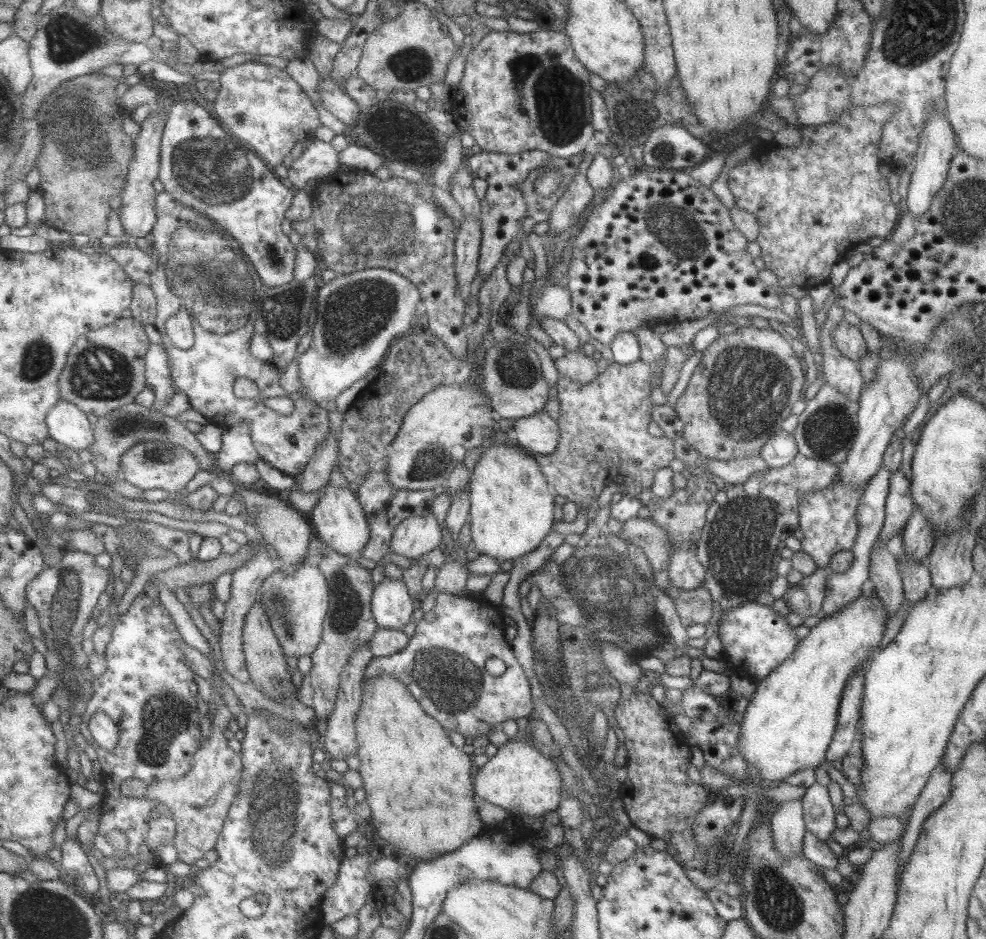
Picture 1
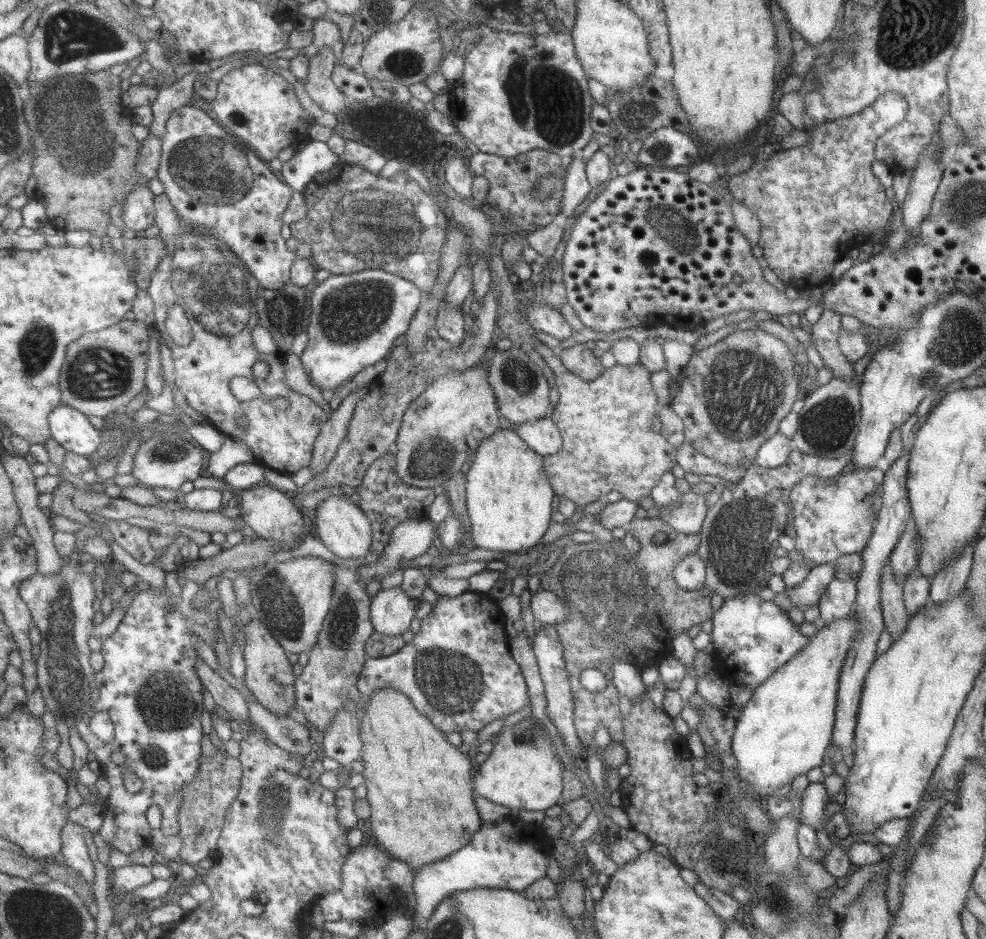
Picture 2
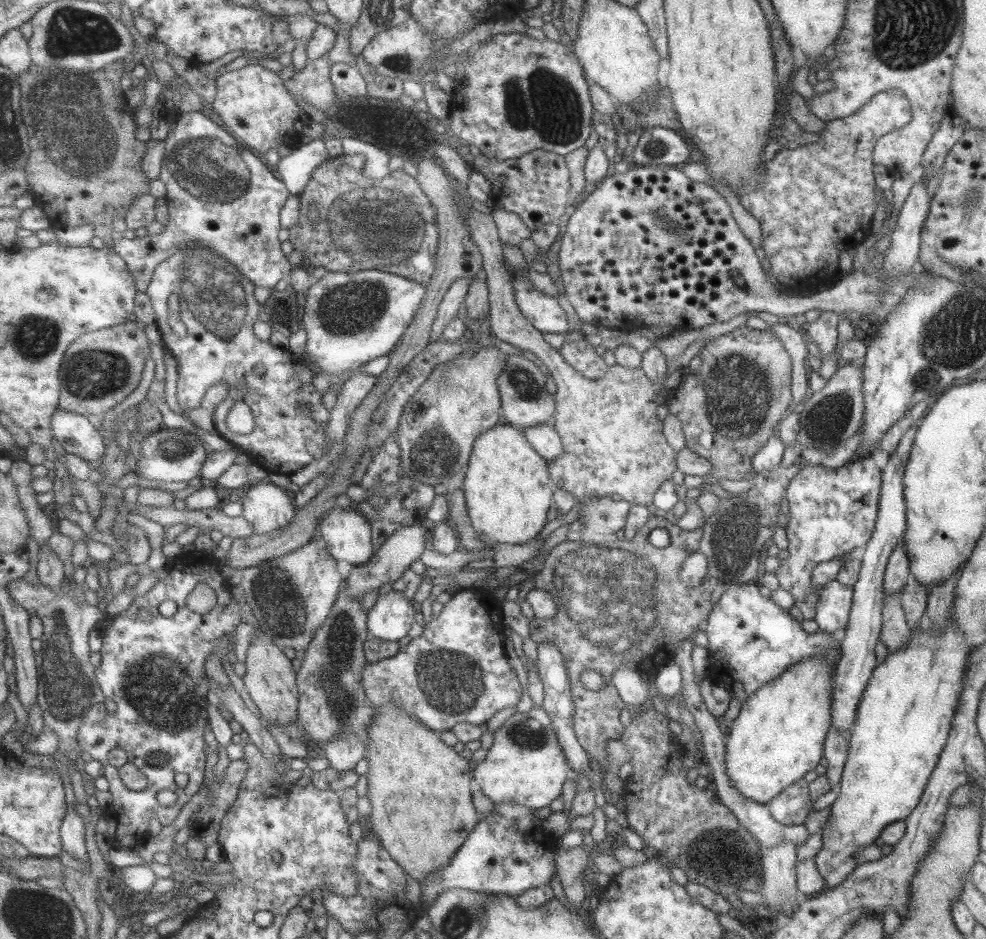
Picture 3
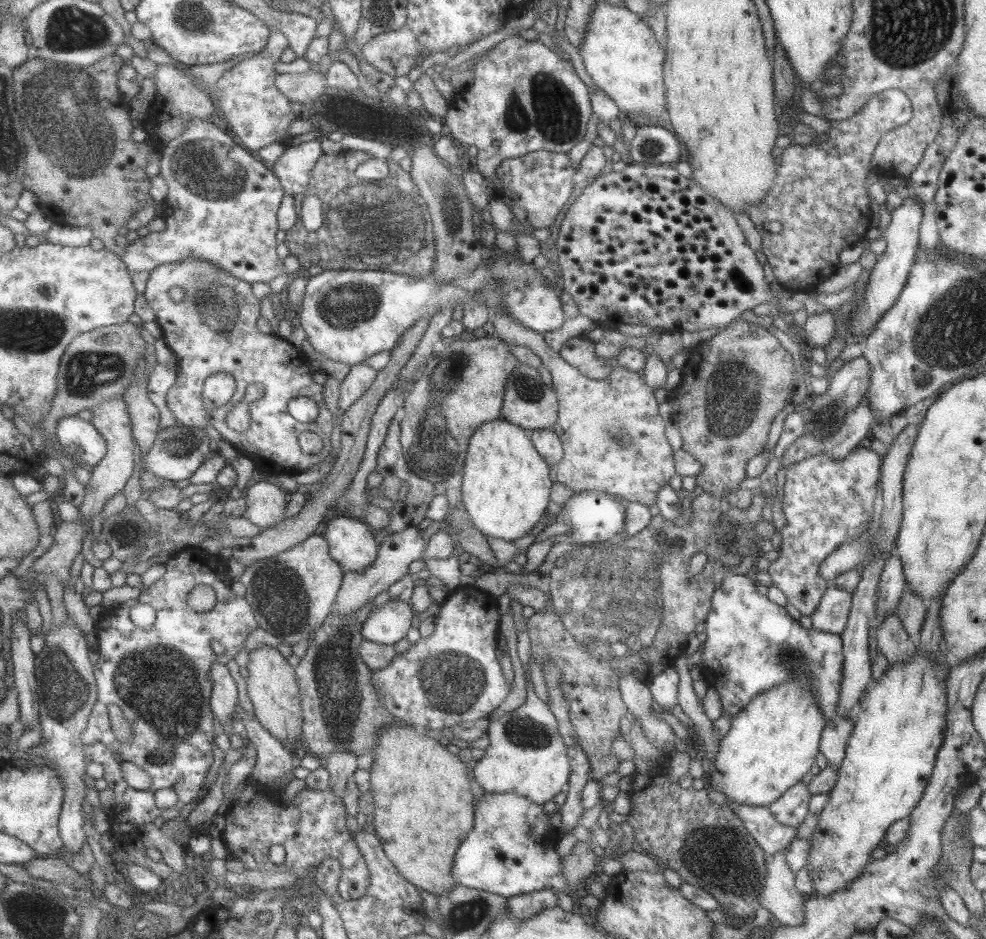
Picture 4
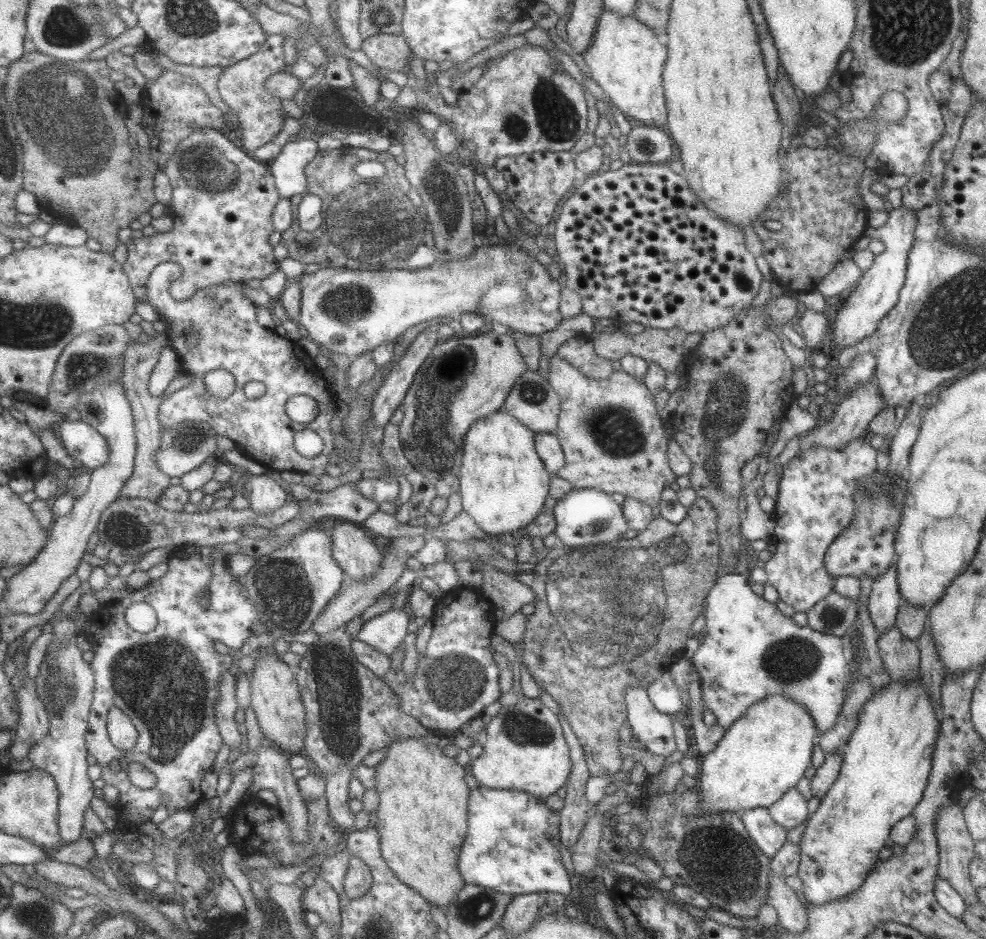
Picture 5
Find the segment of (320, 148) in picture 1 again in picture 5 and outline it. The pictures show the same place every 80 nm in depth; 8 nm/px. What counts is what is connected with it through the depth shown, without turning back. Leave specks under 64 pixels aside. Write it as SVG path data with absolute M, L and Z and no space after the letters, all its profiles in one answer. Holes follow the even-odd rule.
M297 139L289 140L282 148L282 151L271 161L271 173L275 176L275 184L278 188L280 198L295 196L295 194L305 193L309 190L309 181L305 175L309 162L319 154L319 144L315 140Z

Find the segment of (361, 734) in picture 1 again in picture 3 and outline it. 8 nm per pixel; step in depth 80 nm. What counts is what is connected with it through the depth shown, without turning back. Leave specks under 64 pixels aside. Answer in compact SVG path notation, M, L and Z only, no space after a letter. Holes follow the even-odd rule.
M399 705L375 708L375 719L368 731L367 747L369 771L365 775L369 783L367 794L374 806L371 815L373 836L402 871L406 872L406 876L421 885L428 876L436 874L449 864L457 848L463 844L480 819L472 803L472 772L469 770L469 762Z

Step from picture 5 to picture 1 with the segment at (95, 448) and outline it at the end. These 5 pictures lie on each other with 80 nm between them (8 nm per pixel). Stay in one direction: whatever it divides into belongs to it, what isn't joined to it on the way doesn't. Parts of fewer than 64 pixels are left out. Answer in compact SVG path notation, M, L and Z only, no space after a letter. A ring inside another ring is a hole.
M60 400L47 417L50 438L62 443L64 448L89 450L96 436L95 427L89 422L87 413L71 401Z

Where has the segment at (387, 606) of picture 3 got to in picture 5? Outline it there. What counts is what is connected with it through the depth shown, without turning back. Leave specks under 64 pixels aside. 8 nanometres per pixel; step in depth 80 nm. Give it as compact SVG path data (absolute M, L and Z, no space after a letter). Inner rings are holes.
M390 608L387 612L368 620L357 635L358 639L389 657L395 647L402 644L407 634L408 619L403 608Z

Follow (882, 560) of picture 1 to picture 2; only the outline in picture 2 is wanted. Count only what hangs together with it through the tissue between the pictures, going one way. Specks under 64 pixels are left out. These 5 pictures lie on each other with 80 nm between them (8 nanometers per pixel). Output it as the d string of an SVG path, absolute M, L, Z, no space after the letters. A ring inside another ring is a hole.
M889 558L881 570L883 573L879 579L879 596L883 625L885 631L891 635L891 642L896 643L907 625L909 616L902 602L902 586L895 583L895 577L889 566Z

